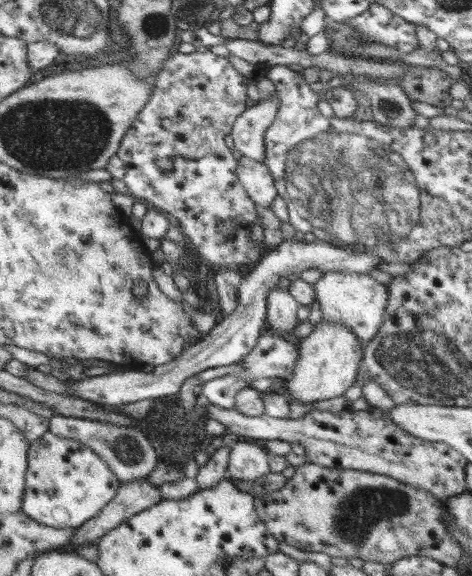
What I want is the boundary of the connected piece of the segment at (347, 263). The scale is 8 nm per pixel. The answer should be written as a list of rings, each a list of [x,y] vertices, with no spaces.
[[[294,238],[291,241],[283,240],[274,250],[268,250],[268,254],[264,255],[264,258],[260,259],[252,270],[242,272],[242,280],[240,280],[240,286],[238,286],[238,305],[236,309],[232,313],[224,315],[222,321],[214,325],[205,336],[202,336],[200,341],[187,345],[185,351],[180,352],[180,355],[176,356],[176,359],[170,361],[168,364],[155,366],[151,369],[127,366],[122,371],[110,374],[90,377],[81,376],[79,379],[74,380],[74,383],[66,382],[68,396],[73,395],[75,398],[110,408],[144,399],[164,399],[167,395],[174,395],[174,393],[179,392],[184,380],[188,379],[188,377],[192,377],[192,375],[205,369],[212,369],[212,367],[224,367],[224,365],[236,364],[254,349],[258,338],[267,330],[266,295],[268,295],[268,291],[278,288],[278,283],[282,277],[287,277],[291,273],[300,275],[305,269],[320,269],[322,272],[356,272],[366,274],[370,273],[370,270],[376,269],[377,265],[383,262],[384,259],[382,259],[379,252],[363,251],[359,254],[357,251],[338,249],[338,246],[330,245],[330,242],[322,241],[321,239],[316,239],[312,243],[305,242],[304,240],[295,240]]]

